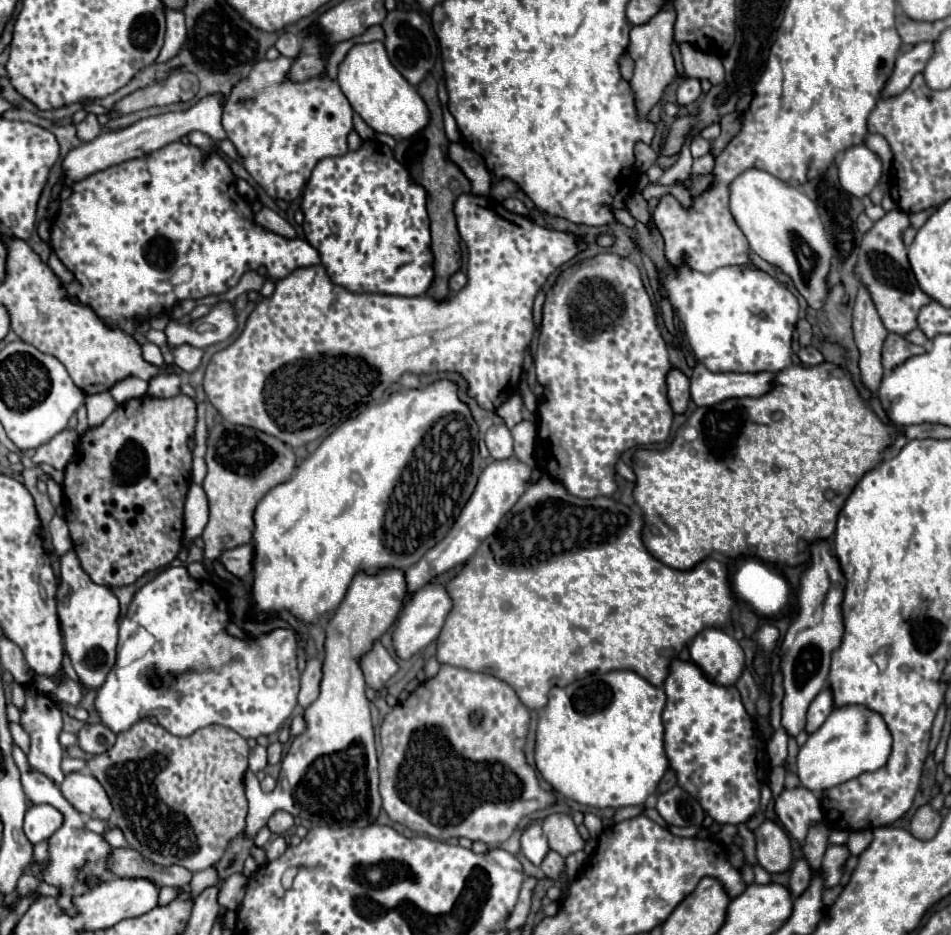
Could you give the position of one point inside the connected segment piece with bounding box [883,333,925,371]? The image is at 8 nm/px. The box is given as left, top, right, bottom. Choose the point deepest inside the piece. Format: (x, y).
(896, 350)

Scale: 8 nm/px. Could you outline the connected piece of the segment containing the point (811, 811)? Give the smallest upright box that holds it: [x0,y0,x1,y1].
[775,787,821,845]

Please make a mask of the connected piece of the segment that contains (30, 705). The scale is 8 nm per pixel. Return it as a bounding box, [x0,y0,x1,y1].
[21,673,83,785]

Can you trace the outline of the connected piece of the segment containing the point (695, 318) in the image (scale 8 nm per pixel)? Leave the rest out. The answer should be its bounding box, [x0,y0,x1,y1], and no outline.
[657,267,799,373]

